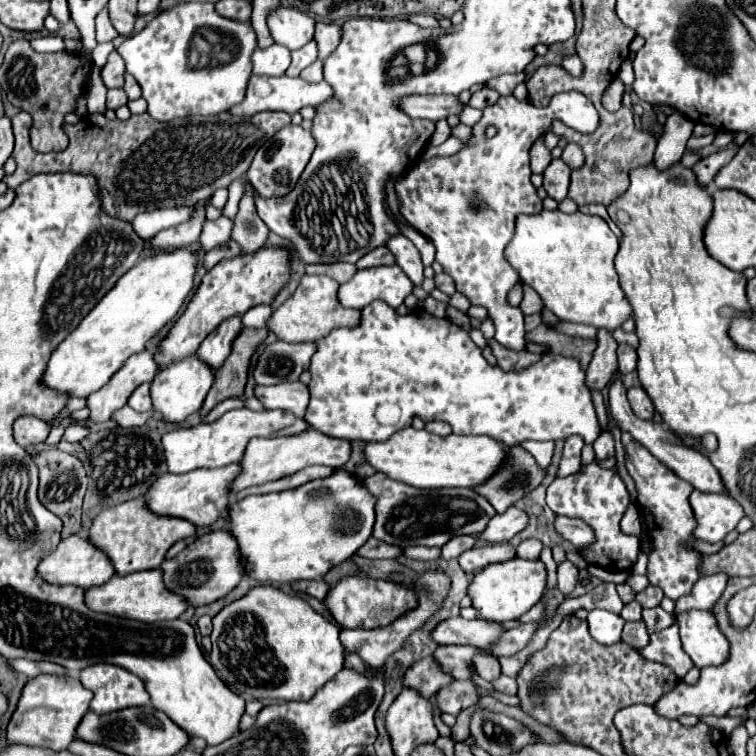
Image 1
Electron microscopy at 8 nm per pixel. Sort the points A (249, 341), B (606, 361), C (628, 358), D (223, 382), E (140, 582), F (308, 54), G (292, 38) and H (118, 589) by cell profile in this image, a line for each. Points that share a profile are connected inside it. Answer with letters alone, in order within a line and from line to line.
A D
B
C
E H
F
G

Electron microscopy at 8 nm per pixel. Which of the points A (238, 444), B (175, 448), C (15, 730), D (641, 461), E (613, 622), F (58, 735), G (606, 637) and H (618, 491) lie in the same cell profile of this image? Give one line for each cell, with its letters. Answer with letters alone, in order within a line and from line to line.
A B
C F
D
E G
H

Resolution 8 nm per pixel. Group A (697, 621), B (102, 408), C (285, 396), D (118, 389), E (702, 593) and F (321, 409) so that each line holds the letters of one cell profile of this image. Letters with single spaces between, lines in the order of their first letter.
A
B D
C
E
F

